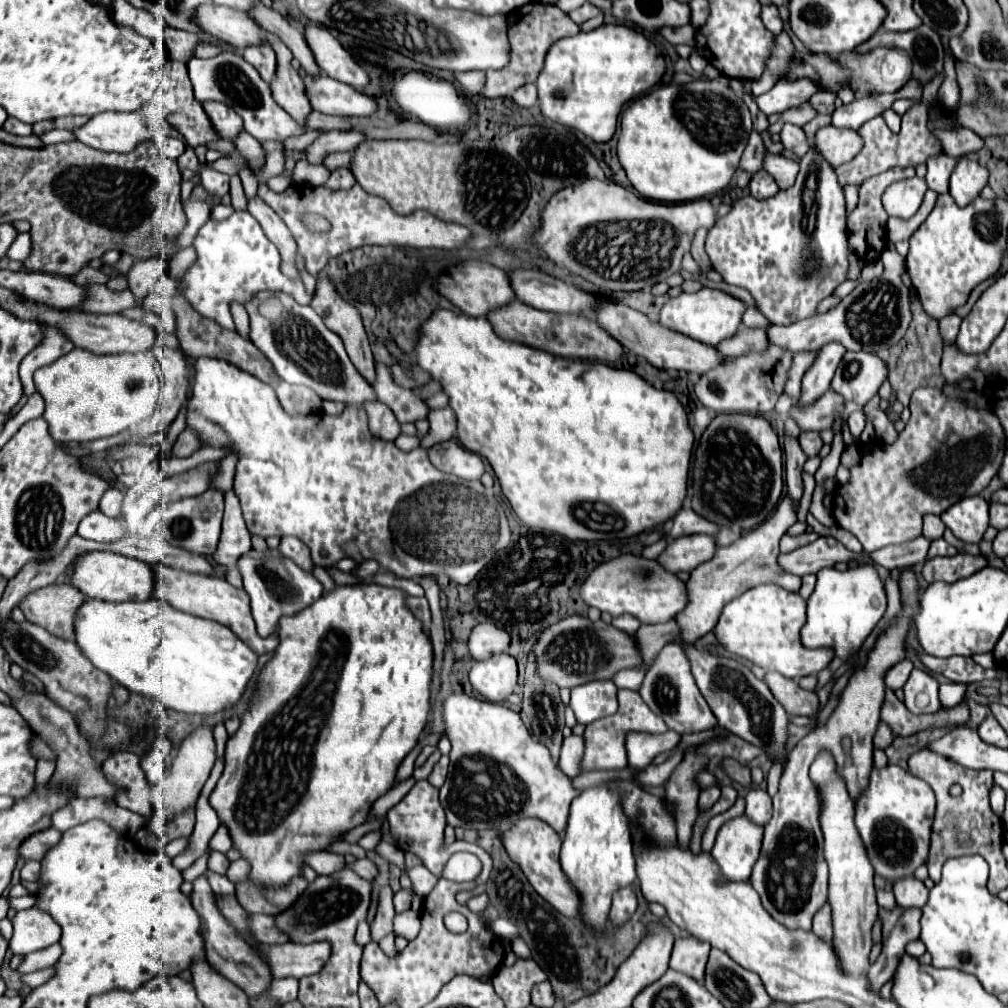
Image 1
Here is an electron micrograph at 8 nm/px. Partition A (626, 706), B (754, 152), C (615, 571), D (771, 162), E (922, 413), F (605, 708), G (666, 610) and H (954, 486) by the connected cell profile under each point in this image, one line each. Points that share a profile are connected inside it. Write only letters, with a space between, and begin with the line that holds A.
A
B
C G
D
E H
F

